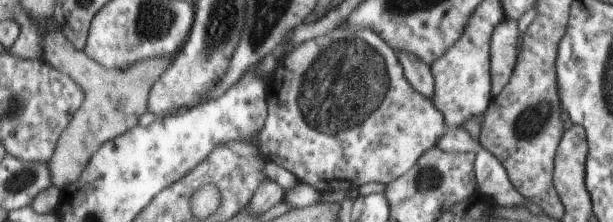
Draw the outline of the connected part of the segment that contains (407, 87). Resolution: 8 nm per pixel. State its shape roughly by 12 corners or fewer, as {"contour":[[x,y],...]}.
{"contour":[[375,32],[266,81],[260,153],[322,193],[387,187],[444,137]]}

